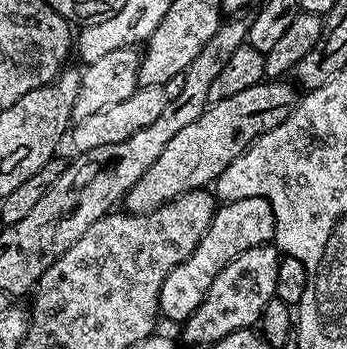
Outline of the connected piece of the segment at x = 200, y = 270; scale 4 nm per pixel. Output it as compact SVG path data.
M235 198L219 205L214 212L212 224L208 224L208 232L196 244L192 256L188 260L176 264L172 272L164 280L160 288L160 304L158 305L163 319L171 318L175 324L181 324L200 308L204 296L208 296L208 288L212 288L212 280L240 256L240 252L248 252L248 248L256 248L273 243L276 238L274 213L266 198Z

